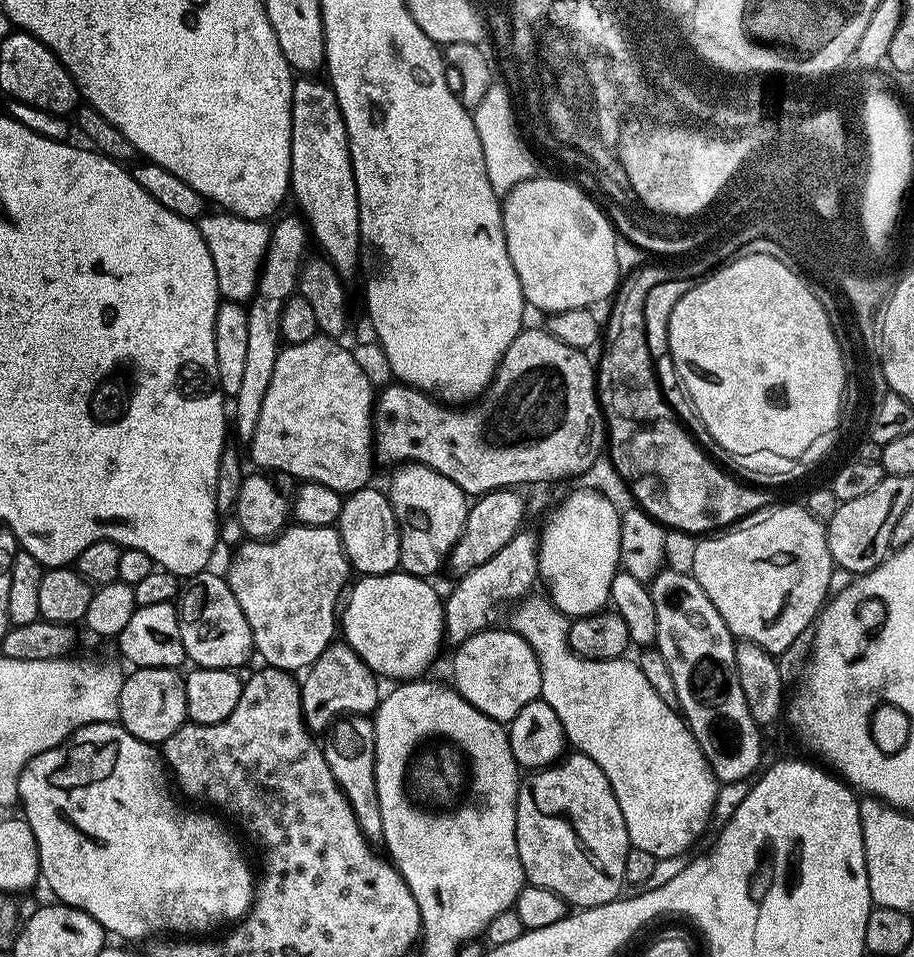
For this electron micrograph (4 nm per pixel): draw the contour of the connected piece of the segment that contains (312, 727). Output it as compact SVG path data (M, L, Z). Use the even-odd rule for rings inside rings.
M333 642L328 649L312 663L299 681L300 701L304 725L313 734L327 733L337 720L351 714L368 716L375 713L382 699L381 681L362 662L358 653L343 642ZM304 676L304 680L303 680Z

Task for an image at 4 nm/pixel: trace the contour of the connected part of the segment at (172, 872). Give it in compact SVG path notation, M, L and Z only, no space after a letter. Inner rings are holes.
M119 723L91 724L80 728L63 744L38 754L20 775L18 790L20 791L19 807L24 807L23 819L27 820L30 830L34 830L43 883L48 883L49 890L56 895L53 897L59 903L68 904L72 908L90 914L90 918L94 918L104 927L105 933L112 935L113 932L124 940L145 939L144 941L147 941L161 934L171 934L176 938L196 938L201 934L215 933L212 932L215 928L223 929L225 926L235 925L247 916L254 899L254 872L253 869L252 872L248 869L248 860L244 857L239 842L228 833L227 826L223 824L225 821L219 815L211 811L199 812L196 808L176 804L177 793L174 791L174 780L168 765L164 763L161 749L134 738L134 734L120 727Z

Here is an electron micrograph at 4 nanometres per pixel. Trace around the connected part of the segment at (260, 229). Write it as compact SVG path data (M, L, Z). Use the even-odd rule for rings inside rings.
M223 210L214 211L201 216L198 227L210 250L210 258L214 258L218 290L225 301L247 305L260 277L260 268L272 240L272 229L262 220L248 220L245 216L234 216Z

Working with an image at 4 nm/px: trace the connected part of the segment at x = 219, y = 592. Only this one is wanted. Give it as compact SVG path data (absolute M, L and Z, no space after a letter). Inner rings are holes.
M212 570L199 572L183 585L178 597L180 629L184 655L197 668L243 669L248 659L253 659L252 631L238 598L230 590L223 575L215 576Z

